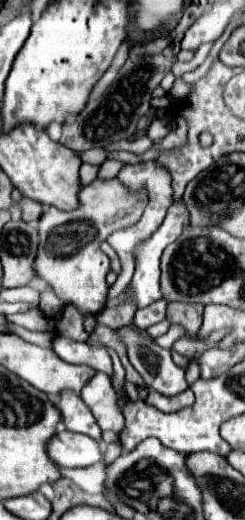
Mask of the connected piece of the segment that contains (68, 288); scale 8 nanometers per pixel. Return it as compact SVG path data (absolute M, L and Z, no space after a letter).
M94 180L78 192L78 208L76 210L60 210L46 208L40 216L38 224L38 256L34 260L36 276L56 292L56 296L64 304L72 304L78 308L82 318L88 314L98 314L108 296L106 274L110 272L110 258L100 250L100 242L110 236L110 232L118 228L126 228L126 224L134 224L138 220L138 212L142 212L142 196L126 196L122 192L122 184L118 180Z

